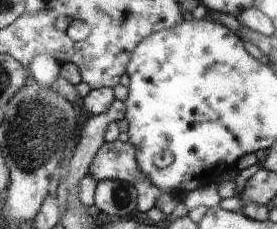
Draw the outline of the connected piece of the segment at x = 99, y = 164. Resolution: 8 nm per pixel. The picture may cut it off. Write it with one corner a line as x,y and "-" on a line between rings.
119,140
110,143
104,142
88,166
88,172
84,177
86,176
94,177
97,183
111,179
113,181
125,181
132,184
138,192
137,208
141,212
147,212
149,209
152,209
159,196
165,192
153,184
148,175
140,169
139,162
137,162
136,147
129,142
124,143

